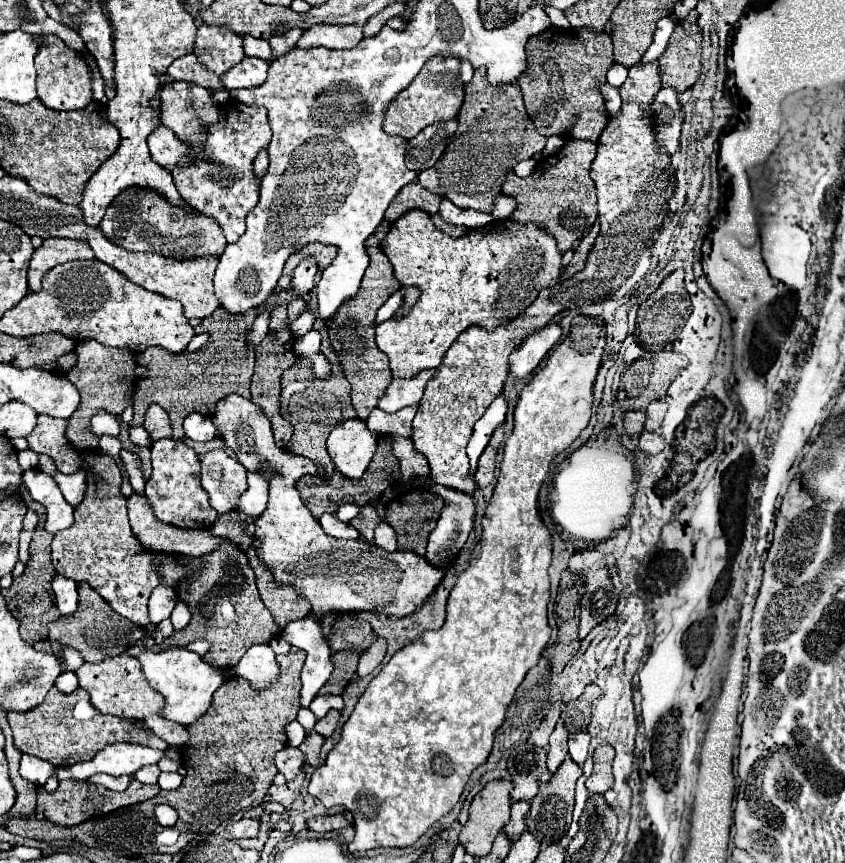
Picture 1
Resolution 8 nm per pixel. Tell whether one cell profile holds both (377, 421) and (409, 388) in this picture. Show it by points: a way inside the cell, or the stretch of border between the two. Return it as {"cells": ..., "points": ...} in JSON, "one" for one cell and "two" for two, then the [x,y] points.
{"cells":"two","points":[[377,408],[387,413],[396,413],[397,411],[400,411],[405,407],[418,405]]}

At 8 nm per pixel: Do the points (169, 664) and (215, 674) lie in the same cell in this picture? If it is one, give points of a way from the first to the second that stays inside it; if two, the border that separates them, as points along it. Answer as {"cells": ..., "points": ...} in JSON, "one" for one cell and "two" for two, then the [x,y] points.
{"cells":"one","points":[[193,680]]}

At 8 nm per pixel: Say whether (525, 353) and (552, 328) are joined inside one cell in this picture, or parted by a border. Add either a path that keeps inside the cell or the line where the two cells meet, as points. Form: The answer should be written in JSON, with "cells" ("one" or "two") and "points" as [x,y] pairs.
{"cells":"one","points":[[539,343]]}

